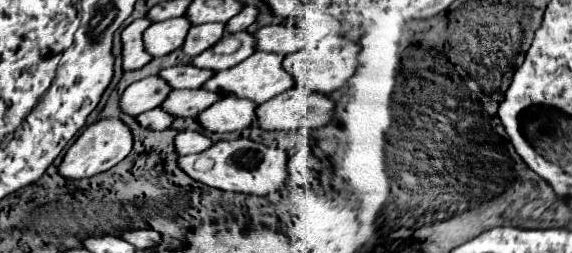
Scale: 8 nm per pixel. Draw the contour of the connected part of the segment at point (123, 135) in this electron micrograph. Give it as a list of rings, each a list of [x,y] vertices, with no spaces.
[[[105,118],[99,120],[95,124],[91,124],[75,142],[73,146],[67,150],[61,166],[59,166],[59,174],[67,180],[83,180],[83,178],[91,178],[95,174],[107,172],[113,166],[117,166],[123,158],[129,156],[133,148],[133,136],[129,132],[129,128],[117,120],[117,118]]]

